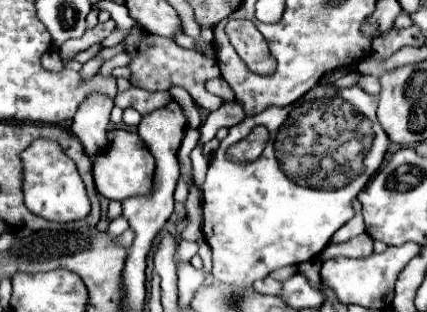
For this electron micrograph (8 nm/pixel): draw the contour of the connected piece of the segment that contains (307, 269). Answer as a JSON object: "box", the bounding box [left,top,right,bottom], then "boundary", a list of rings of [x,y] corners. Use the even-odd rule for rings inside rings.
{"box":[298,257,322,291],"boundary":[[[314,257],[312,261],[300,263],[300,265],[298,265],[298,273],[302,273],[304,277],[308,277],[308,281],[310,281],[316,289],[320,289],[320,291],[322,291],[322,281],[320,281],[320,275],[318,275],[320,265],[322,265],[320,257]]]}

